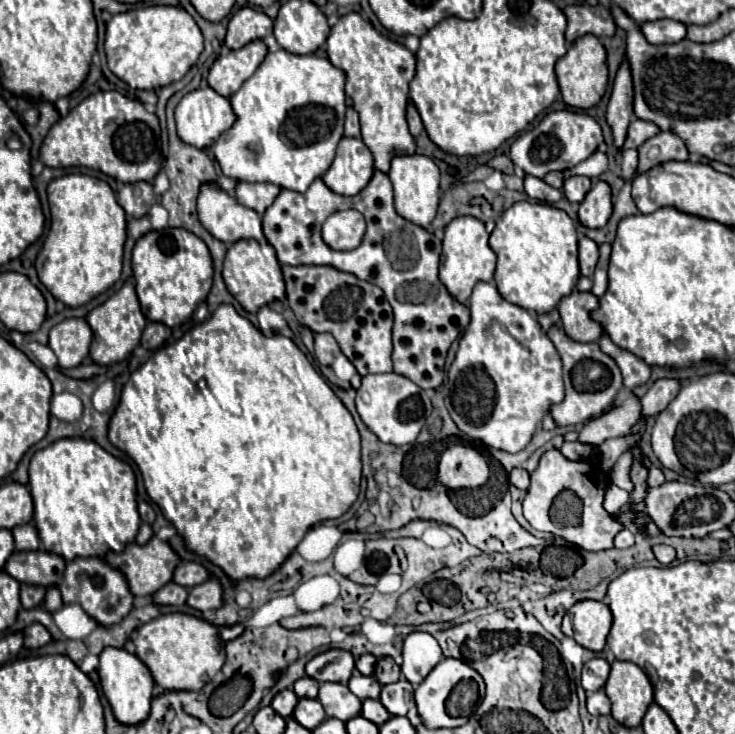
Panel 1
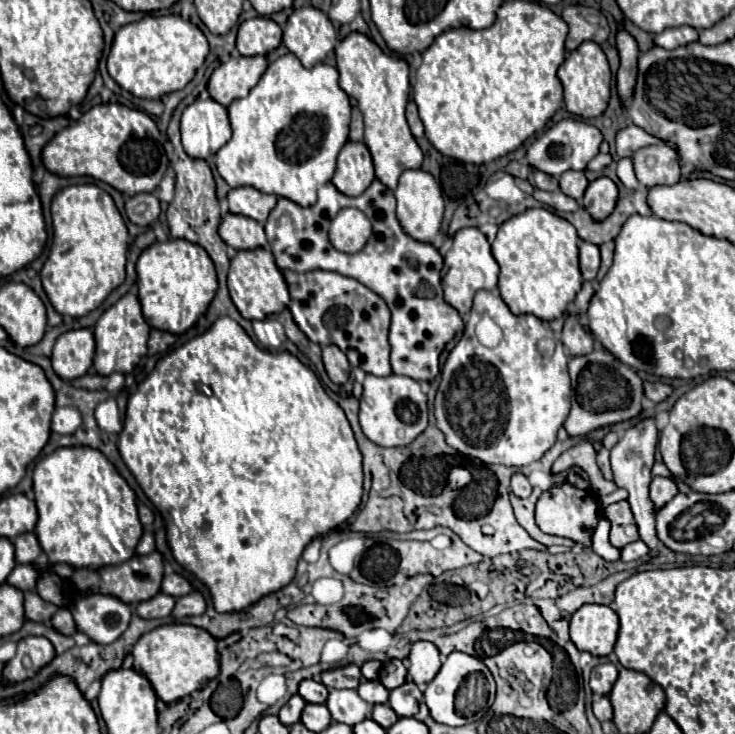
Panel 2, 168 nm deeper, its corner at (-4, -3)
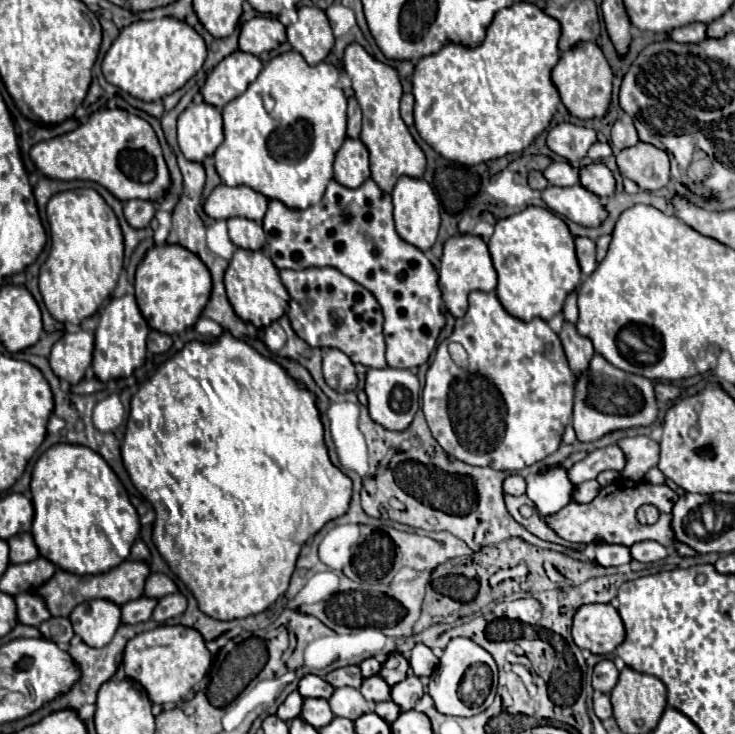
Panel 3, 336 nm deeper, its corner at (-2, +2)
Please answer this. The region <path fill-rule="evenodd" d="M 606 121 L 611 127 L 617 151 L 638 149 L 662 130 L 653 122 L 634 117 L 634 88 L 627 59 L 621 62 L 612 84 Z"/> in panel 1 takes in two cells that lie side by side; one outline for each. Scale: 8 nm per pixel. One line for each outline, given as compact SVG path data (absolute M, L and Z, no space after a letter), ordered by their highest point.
M627 59L621 62L612 84L609 104L606 110L606 121L611 127L614 146L619 151L627 137L630 120L634 115L634 88L630 65Z
M632 117L627 130L627 137L624 138L624 143L619 151L626 151L627 149L638 149L640 146L659 134L662 130L653 122L641 120L640 118Z

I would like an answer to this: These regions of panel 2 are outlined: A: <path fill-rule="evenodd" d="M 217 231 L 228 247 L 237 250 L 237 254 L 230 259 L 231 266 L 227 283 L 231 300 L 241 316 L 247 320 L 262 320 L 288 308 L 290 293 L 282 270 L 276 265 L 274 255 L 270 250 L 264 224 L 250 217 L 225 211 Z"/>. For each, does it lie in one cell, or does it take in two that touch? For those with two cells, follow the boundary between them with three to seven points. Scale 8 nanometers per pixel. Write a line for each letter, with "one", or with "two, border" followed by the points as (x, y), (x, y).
A: two, border (237, 250), (255, 247), (269, 250)

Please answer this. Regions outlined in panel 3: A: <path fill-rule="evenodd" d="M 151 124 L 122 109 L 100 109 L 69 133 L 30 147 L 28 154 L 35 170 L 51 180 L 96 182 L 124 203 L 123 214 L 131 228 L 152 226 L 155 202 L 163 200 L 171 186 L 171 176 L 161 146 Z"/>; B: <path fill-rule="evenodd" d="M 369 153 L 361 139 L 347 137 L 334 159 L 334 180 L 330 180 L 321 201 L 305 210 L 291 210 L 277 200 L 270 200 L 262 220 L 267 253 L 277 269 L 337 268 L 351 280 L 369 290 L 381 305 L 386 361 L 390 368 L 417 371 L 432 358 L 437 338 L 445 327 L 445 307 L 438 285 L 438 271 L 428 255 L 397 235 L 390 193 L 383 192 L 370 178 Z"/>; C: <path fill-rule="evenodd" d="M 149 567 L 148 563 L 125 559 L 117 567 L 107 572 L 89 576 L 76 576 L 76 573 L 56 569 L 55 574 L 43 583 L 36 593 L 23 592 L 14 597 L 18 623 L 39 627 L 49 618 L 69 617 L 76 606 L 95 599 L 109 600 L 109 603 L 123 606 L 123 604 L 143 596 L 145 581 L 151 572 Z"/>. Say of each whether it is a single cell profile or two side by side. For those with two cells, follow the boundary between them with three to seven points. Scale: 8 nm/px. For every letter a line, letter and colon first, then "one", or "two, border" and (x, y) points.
A: two, border (123, 202), (128, 199), (137, 198), (147, 199), (152, 203)
B: two, border (369, 178), (353, 188), (334, 180)
C: two, border (35, 593), (44, 602), (52, 616)

